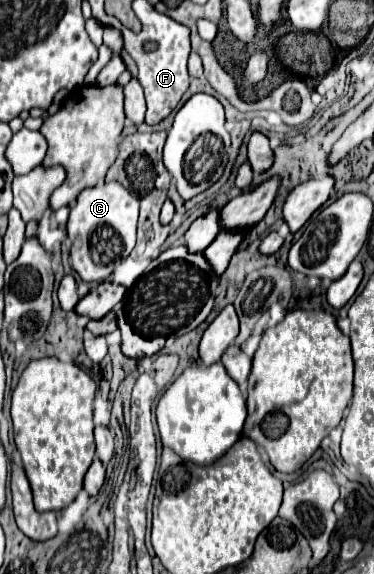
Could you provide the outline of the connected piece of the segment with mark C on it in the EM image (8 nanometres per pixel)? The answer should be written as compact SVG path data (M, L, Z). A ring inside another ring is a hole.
M103 182L87 188L71 208L67 234L71 240L71 264L85 282L105 280L135 246L139 200L119 182ZM99 234L99 236L97 236Z

